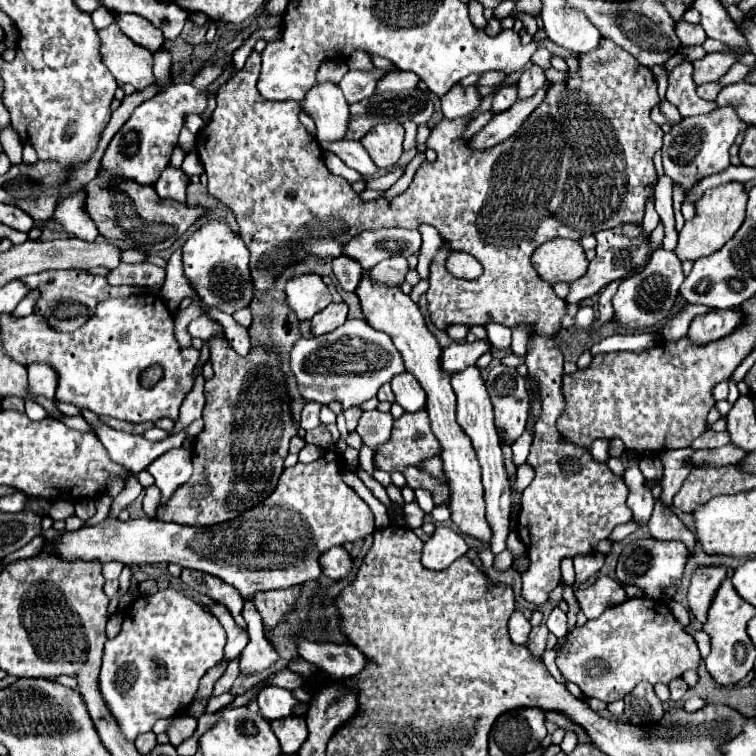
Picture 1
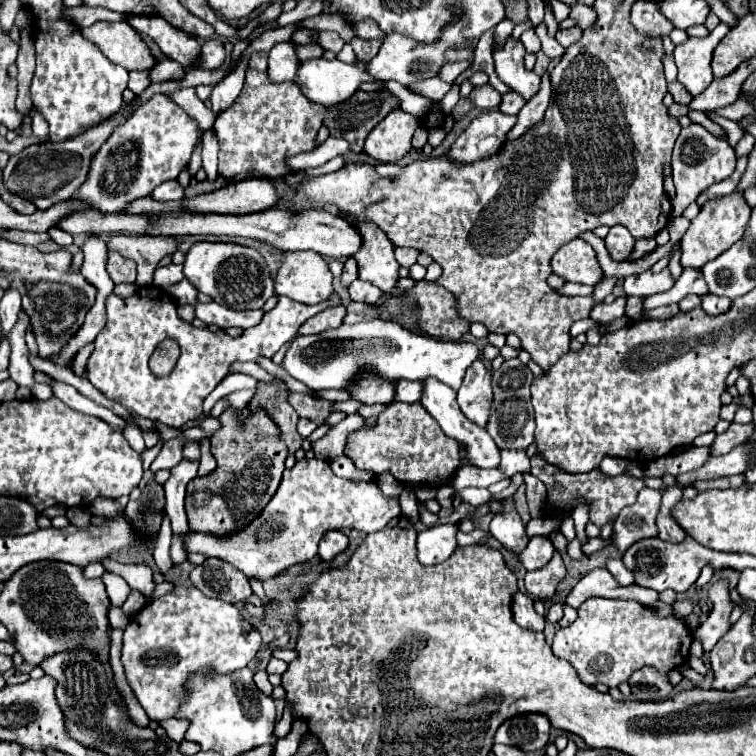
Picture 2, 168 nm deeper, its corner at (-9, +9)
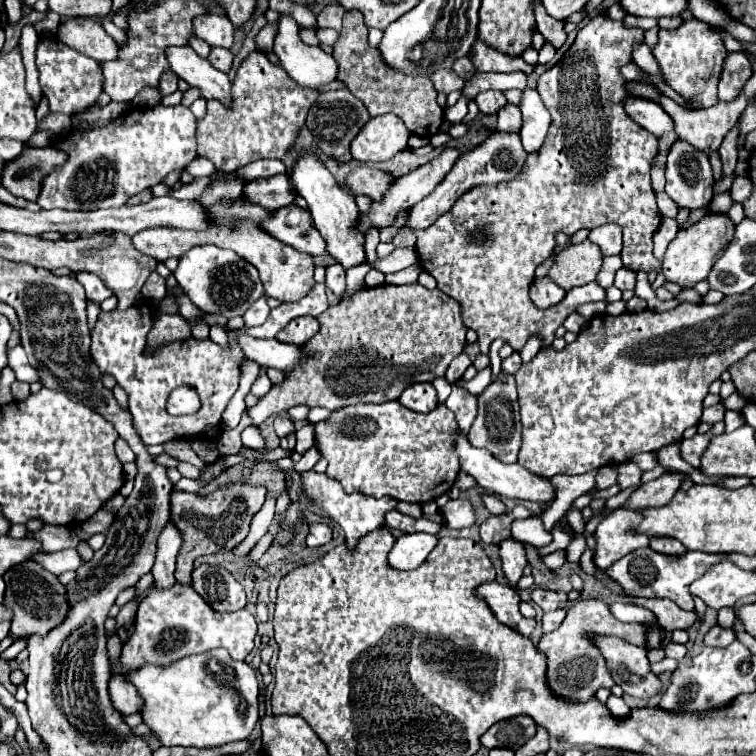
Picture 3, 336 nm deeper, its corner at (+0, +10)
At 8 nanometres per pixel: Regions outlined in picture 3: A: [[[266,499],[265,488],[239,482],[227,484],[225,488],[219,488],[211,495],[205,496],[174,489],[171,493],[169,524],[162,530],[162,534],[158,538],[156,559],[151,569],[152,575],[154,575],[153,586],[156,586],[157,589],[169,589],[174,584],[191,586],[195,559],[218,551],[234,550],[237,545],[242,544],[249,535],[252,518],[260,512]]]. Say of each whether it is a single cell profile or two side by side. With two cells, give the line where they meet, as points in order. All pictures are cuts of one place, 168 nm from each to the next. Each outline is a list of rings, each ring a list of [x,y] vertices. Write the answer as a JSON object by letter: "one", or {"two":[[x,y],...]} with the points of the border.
{"A":{"two":[[169,522],[180,533],[182,542],[174,565],[174,577],[177,583]]}}

